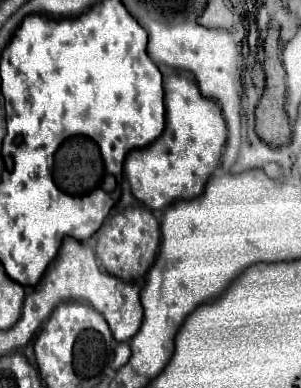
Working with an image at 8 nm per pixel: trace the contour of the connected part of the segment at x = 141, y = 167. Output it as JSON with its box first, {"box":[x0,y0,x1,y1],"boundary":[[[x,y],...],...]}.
{"box":[125,74,227,210],"boundary":[[[173,74],[163,88],[167,108],[167,126],[163,134],[153,144],[131,150],[125,158],[125,176],[133,196],[151,210],[163,210],[175,200],[199,196],[207,178],[219,166],[221,150],[227,140],[227,126],[219,106],[211,98],[203,98],[195,80]]]}

